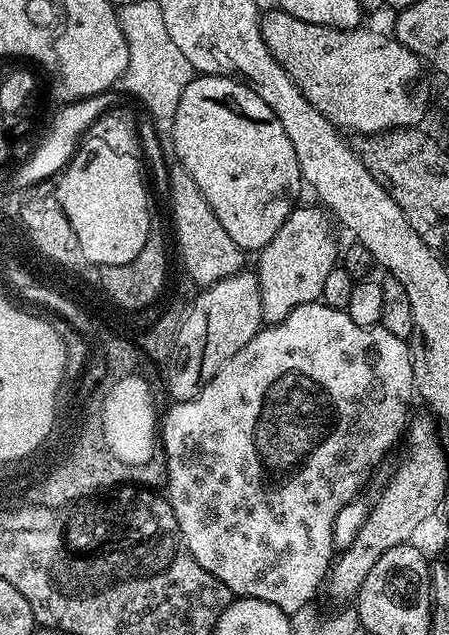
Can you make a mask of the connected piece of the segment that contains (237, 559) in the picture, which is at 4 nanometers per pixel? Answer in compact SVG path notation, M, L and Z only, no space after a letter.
M322 301L310 302L298 306L280 322L260 329L255 338L249 340L241 352L234 354L217 372L217 376L209 380L209 384L205 384L197 397L171 404L167 415L163 414L161 418L161 450L167 465L165 494L171 503L171 511L177 516L181 536L189 552L193 552L197 564L201 564L205 572L222 582L230 593L232 590L232 595L260 598L288 612L304 609L308 605L306 602L321 590L331 569L333 555L336 553L335 521L339 513L358 496L359 489L370 480L375 465L390 452L391 445L398 438L400 441L404 437L409 422L407 401L413 398L414 389L410 345L404 339L393 336L393 332L381 324L353 324L346 310L324 306Z

